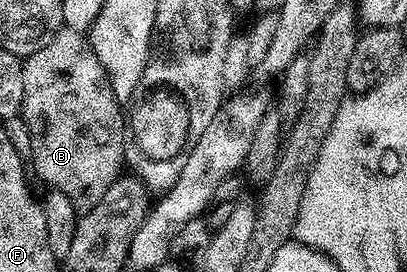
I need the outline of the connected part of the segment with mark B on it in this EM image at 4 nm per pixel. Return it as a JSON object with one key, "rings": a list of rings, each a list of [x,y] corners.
{"rings":[[[66,27],[52,33],[42,47],[29,53],[23,61],[23,82],[25,99],[21,121],[27,124],[31,136],[29,161],[35,164],[36,175],[44,181],[44,186],[65,191],[76,210],[97,207],[122,170],[119,168],[123,165],[125,109],[113,95],[105,67],[101,67],[101,59],[97,59],[90,40],[82,32]]]}

